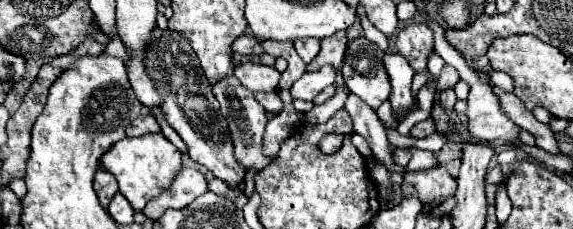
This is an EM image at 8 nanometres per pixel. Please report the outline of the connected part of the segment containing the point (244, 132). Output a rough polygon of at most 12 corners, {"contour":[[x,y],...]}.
{"contour":[[234,75],[216,81],[236,159],[264,169],[264,107]]}

